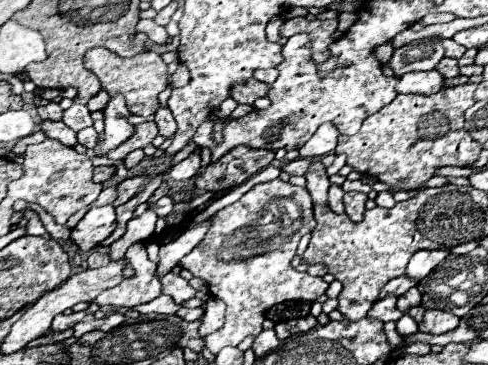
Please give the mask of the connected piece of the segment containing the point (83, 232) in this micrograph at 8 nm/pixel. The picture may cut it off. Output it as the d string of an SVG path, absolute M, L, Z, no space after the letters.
M113 206L91 208L83 216L83 220L71 230L71 240L79 246L79 250L89 252L89 250L97 248L105 238L109 238L115 228L117 228L117 224L115 224Z

